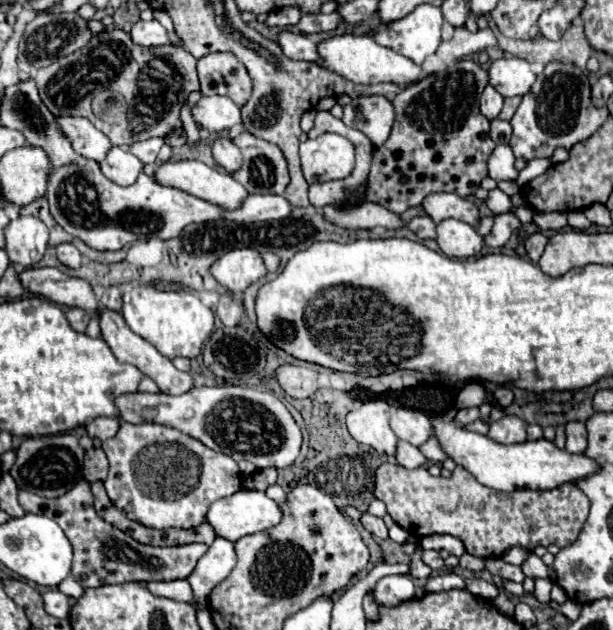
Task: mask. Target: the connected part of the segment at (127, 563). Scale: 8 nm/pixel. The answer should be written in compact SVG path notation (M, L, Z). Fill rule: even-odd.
M80 479L80 483L76 483L76 487L72 487L72 491L68 491L68 495L62 495L60 499L44 499L30 491L18 489L18 501L26 513L48 515L60 525L70 545L74 547L72 577L82 587L102 587L102 585L128 583L128 581L148 583L148 581L164 581L164 579L186 579L196 567L198 559L208 549L202 543L174 545L174 547L152 547L138 543L128 533L116 529L96 513L90 483L84 479Z

